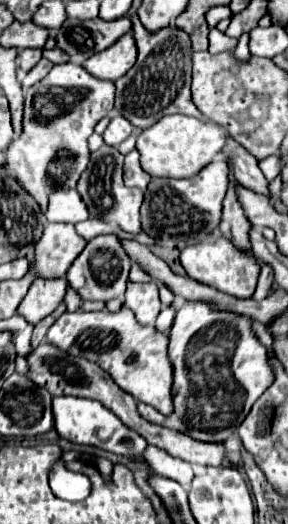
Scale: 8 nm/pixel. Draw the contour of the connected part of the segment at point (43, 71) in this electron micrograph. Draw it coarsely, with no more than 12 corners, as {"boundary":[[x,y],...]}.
{"boundary":[[40,59],[22,79],[22,87],[28,89],[42,81],[54,63]]}

